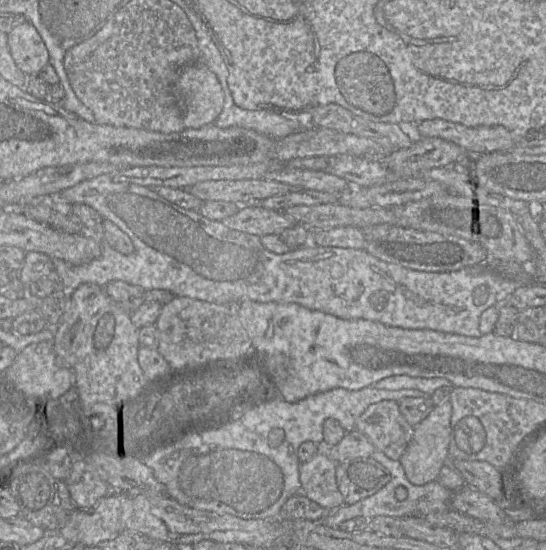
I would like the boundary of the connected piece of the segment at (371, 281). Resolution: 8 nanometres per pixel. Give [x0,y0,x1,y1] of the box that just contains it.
[53,174,530,337]

